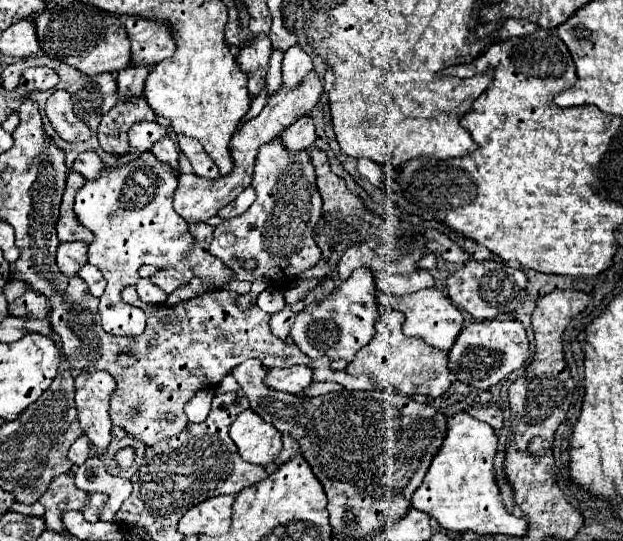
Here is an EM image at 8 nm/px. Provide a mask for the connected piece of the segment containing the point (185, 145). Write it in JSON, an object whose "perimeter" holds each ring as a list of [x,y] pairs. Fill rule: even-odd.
{"perimeter":[[[177,135],[177,145],[189,157],[195,175],[201,175],[205,179],[217,179],[219,177],[219,169],[207,157],[203,145],[197,139],[191,139],[191,137],[185,137],[185,135]]]}

